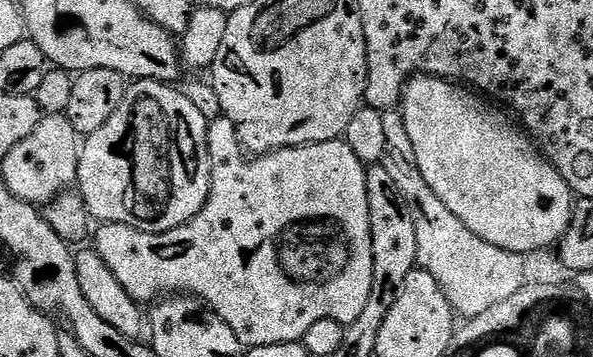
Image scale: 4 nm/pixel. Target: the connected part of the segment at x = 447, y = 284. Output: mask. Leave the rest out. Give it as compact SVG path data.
M400 110L382 111L381 116L387 145L383 148L383 157L379 165L387 169L389 176L398 183L399 193L403 193L403 201L409 206L409 212L415 221L415 242L419 244L417 267L431 273L431 277L439 281L439 289L443 289L454 312L458 316L463 315L462 317L466 320L477 317L479 313L486 312L488 308L500 304L502 300L518 292L520 287L527 282L526 256L516 255L507 249L499 249L499 245L491 245L483 241L483 237L475 237L475 233L471 233L471 229L467 229L467 225L463 225L463 221L459 221L459 217L455 217L455 213L451 213L451 209L447 209L447 205L439 201L435 189L427 185L427 177L419 173L419 165L415 161L415 145L411 145L411 137L407 133L407 125L403 121Z

